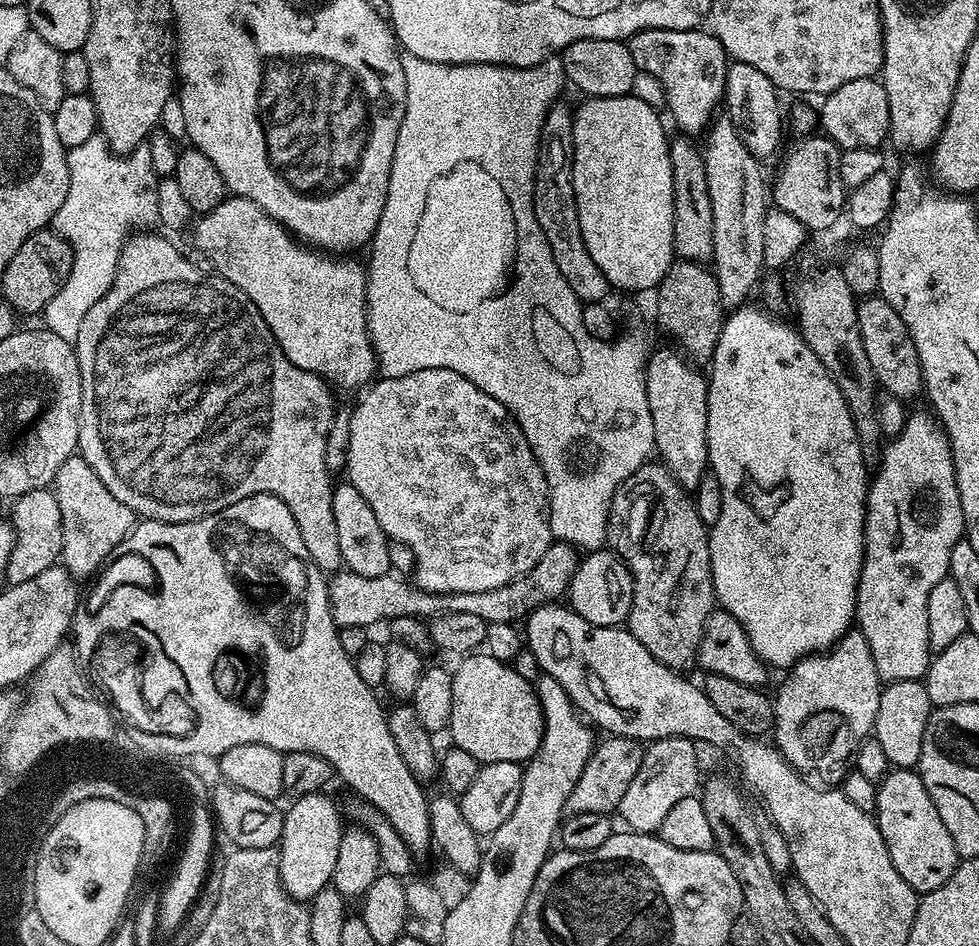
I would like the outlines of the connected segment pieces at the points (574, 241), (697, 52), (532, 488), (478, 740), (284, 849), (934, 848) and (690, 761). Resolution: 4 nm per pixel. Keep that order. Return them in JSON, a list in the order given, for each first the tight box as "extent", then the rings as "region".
[{"extent":[532,102,610,304],"region":[[[564,102],[553,104],[542,122],[540,131],[540,149],[536,155],[536,177],[532,187],[534,198],[534,214],[538,218],[538,226],[542,226],[542,234],[546,234],[546,242],[550,242],[550,254],[558,265],[558,274],[566,278],[566,286],[574,290],[574,294],[584,304],[607,301],[610,293],[608,279],[594,266],[594,258],[590,258],[590,250],[586,250],[586,242],[582,238],[582,230],[578,222],[578,210],[574,198],[574,182],[572,181],[572,118],[574,112]]]},{"extent":[626,28,730,133],"region":[[[647,28],[629,36],[626,43],[637,69],[653,75],[661,83],[666,111],[684,131],[681,133],[703,133],[711,125],[724,99],[730,57],[722,42],[718,42],[708,30]]]},{"extent":[346,368,554,592],"region":[[[437,368],[414,370],[414,374],[406,374],[402,378],[377,379],[364,394],[365,396],[357,402],[356,409],[348,416],[346,480],[356,487],[358,494],[362,494],[366,502],[370,502],[370,510],[374,510],[374,518],[378,518],[385,534],[410,546],[414,561],[414,582],[418,587],[427,592],[494,590],[494,586],[506,586],[506,582],[518,578],[518,574],[526,574],[526,570],[530,570],[534,562],[538,562],[538,558],[546,554],[546,550],[554,543],[548,509],[548,483],[542,466],[534,458],[522,430],[509,416],[502,402],[478,390],[478,386],[462,378],[462,374],[454,374],[454,370]]]},{"extent":[447,654,544,765],"region":[[[468,654],[452,672],[452,705],[447,731],[452,732],[451,743],[455,747],[466,750],[466,754],[474,754],[481,764],[494,762],[514,762],[523,765],[532,759],[544,737],[544,715],[540,710],[534,684],[520,672],[512,669],[511,663],[498,661],[483,654]]]},{"extent":[278,792,345,901],"region":[[[311,792],[305,796],[295,797],[292,805],[284,812],[284,825],[278,841],[280,854],[280,881],[293,900],[311,901],[318,890],[329,887],[334,874],[334,862],[338,862],[338,846],[344,837],[345,821],[340,821],[340,814],[334,801],[324,792]]]},{"extent":[874,768,958,894],"region":[[[896,768],[879,781],[874,819],[882,834],[882,842],[886,842],[890,862],[894,862],[894,870],[898,870],[918,894],[938,890],[938,886],[954,874],[958,863],[954,838],[950,838],[950,830],[946,830],[942,823],[919,771]]]},{"extent":[618,736,702,833],"region":[[[684,736],[653,740],[645,747],[642,766],[634,774],[634,782],[626,790],[618,809],[618,816],[625,820],[634,832],[655,833],[662,826],[666,814],[678,806],[682,798],[693,795],[701,783],[702,773],[695,758],[693,741]]]}]

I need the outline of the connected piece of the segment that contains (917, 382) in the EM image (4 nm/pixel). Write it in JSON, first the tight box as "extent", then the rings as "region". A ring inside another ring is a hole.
{"extent":[857,294,924,402],"region":[[[879,294],[865,296],[857,306],[857,322],[877,385],[905,402],[911,402],[916,395],[921,395],[924,392],[924,379],[922,366],[918,362],[918,350],[914,350],[914,338],[910,338],[910,330],[906,330],[906,322],[898,318],[894,306],[890,306],[890,302],[883,300]]]}

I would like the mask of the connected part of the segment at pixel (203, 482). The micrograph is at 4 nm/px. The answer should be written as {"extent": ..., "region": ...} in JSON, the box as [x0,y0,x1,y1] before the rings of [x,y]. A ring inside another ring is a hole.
{"extent":[74,230,344,574],"region":[[[140,230],[129,236],[124,241],[124,249],[120,251],[118,266],[116,267],[116,277],[110,286],[110,290],[106,290],[106,294],[102,299],[94,302],[94,306],[90,306],[90,310],[86,313],[86,318],[82,318],[82,326],[78,329],[78,338],[74,345],[76,357],[78,358],[78,370],[82,374],[82,410],[80,411],[80,429],[78,430],[79,455],[83,456],[84,461],[92,467],[94,474],[98,474],[98,478],[102,478],[106,490],[110,490],[110,494],[114,494],[114,498],[118,498],[118,502],[126,502],[126,506],[130,506],[130,510],[140,518],[159,520],[170,524],[177,524],[183,520],[202,520],[215,517],[218,512],[230,506],[231,503],[239,502],[242,498],[246,498],[247,495],[252,495],[255,492],[276,495],[282,502],[286,502],[286,506],[290,506],[290,511],[294,514],[295,521],[298,522],[299,533],[302,534],[306,550],[309,551],[309,558],[316,564],[317,569],[321,573],[328,572],[327,574],[335,574],[341,571],[344,559],[342,558],[342,550],[338,550],[338,530],[334,526],[334,502],[332,501],[334,480],[326,466],[326,436],[330,434],[330,426],[338,415],[336,404],[332,401],[332,395],[334,395],[333,389],[327,380],[323,380],[320,376],[315,376],[298,366],[294,366],[294,362],[290,362],[290,358],[286,358],[286,354],[282,354],[282,350],[278,346],[278,342],[274,338],[270,326],[266,326],[262,314],[258,314],[258,306],[254,306],[254,302],[250,302],[250,298],[246,298],[246,294],[242,294],[242,290],[238,290],[238,286],[234,286],[229,280],[225,280],[219,274],[204,274],[196,278],[200,280],[192,280],[194,269],[192,263],[188,261],[187,255],[183,251],[179,252],[167,240],[169,237],[167,235],[164,236],[155,236],[152,230]]]}

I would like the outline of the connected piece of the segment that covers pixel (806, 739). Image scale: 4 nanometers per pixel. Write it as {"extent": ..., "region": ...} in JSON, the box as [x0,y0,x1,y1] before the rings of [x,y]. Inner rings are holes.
{"extent":[774,630,882,786],"region":[[[849,630],[843,638],[836,641],[831,650],[802,657],[797,664],[787,669],[785,676],[788,677],[781,682],[780,689],[774,692],[774,743],[786,758],[786,762],[797,772],[817,781],[824,780],[820,782],[828,786],[839,785],[853,767],[860,744],[873,735],[876,726],[882,681],[878,666],[874,666],[874,658],[870,654],[870,642],[866,642],[860,631]]]}

